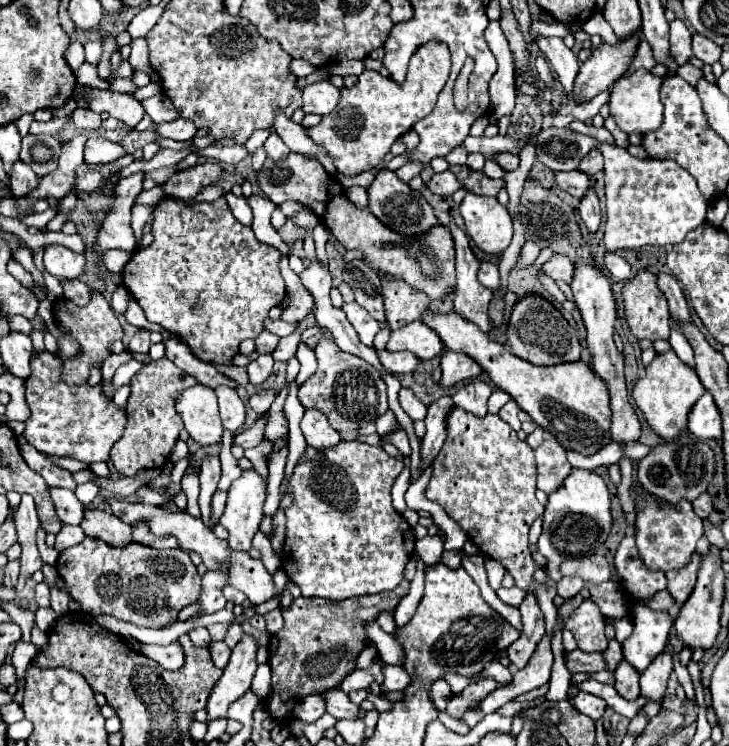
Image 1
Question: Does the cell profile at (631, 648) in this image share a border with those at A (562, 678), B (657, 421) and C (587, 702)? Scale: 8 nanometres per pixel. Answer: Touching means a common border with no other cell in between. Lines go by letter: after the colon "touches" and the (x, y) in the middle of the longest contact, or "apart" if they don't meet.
A: apart
B: apart
C: apart

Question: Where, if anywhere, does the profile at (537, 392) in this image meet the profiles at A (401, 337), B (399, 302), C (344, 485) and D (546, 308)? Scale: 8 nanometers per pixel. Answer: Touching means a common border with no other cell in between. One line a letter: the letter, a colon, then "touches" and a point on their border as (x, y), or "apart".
A: touches (433, 331)
B: touches (433, 312)
C: apart
D: touches (534, 363)

